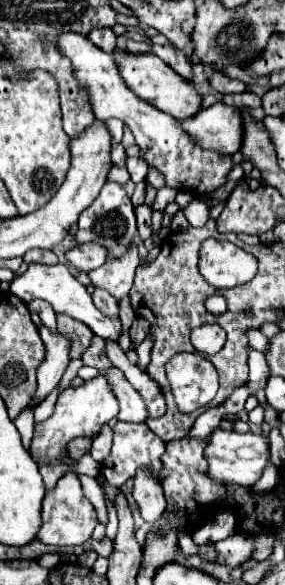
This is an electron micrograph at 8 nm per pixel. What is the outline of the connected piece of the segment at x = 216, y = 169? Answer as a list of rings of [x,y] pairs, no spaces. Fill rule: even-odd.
[[[61,33],[55,41],[55,47],[63,57],[71,61],[73,77],[81,85],[81,91],[89,97],[95,117],[97,119],[117,117],[123,123],[127,123],[141,149],[141,157],[149,163],[149,167],[155,167],[165,175],[169,187],[193,191],[193,195],[205,195],[225,183],[225,177],[233,167],[233,161],[227,155],[201,149],[189,139],[189,135],[181,129],[175,117],[161,113],[157,107],[149,105],[147,101],[141,101],[135,93],[131,93],[131,89],[119,77],[113,57],[97,49],[97,45],[93,45],[87,39],[87,35]]]

